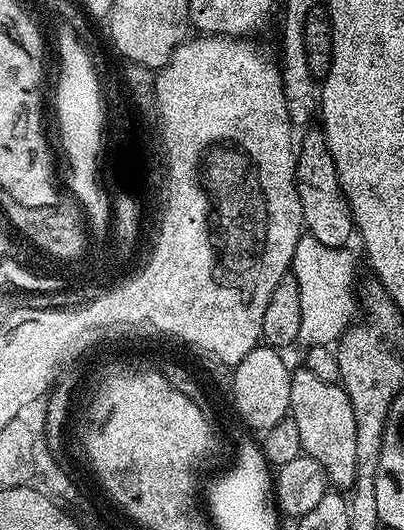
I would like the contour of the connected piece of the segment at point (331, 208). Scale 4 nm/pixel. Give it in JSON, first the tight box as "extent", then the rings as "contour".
{"extent":[297,129,354,247],"contour":[[[309,129],[300,136],[297,156],[297,192],[299,205],[303,209],[303,227],[315,241],[323,241],[323,245],[331,247],[345,247],[349,238],[354,238],[353,214],[351,205],[339,185],[339,173],[335,173],[335,161],[331,161],[331,153],[325,144],[325,133],[320,129]]]}

